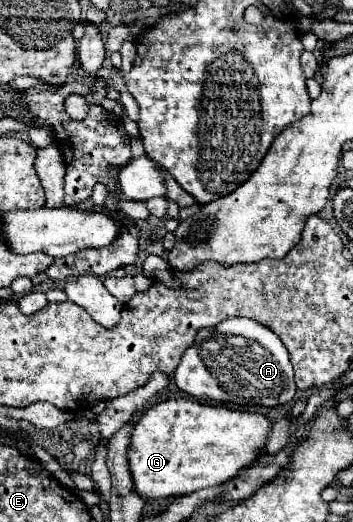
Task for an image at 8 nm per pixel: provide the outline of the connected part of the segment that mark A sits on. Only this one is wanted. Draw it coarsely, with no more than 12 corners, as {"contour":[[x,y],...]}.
{"contour":[[245,317],[201,329],[173,379],[239,409],[297,391],[289,353]]}

